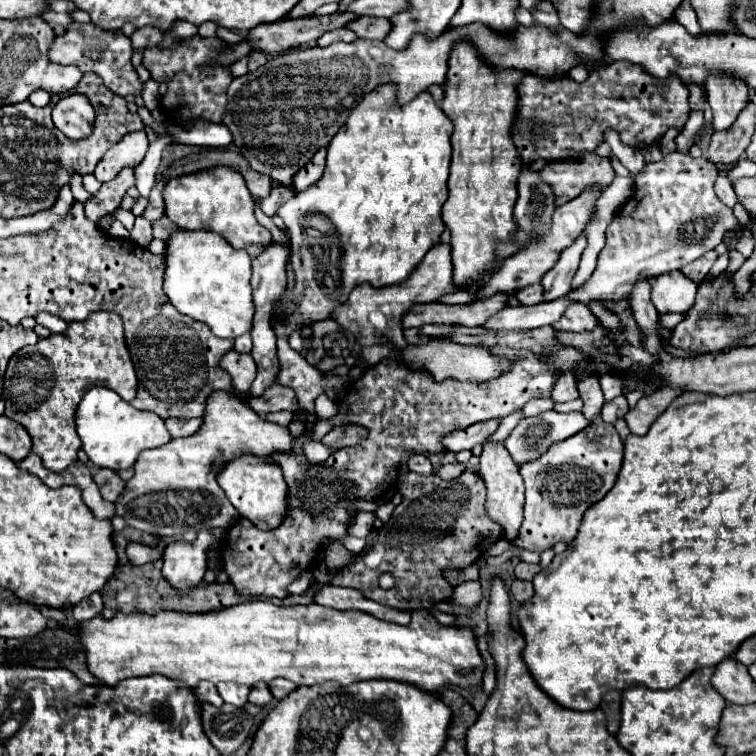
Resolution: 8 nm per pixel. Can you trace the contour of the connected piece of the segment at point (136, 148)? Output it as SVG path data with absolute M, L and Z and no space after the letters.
M146 131L128 133L120 143L112 145L104 153L102 161L94 169L94 177L100 183L106 183L112 181L124 167L138 167L146 155L146 147L148 147Z

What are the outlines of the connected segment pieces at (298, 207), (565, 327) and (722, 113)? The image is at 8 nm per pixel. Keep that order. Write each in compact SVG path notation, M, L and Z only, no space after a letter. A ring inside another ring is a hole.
M388 83L388 85L382 85L382 87L378 87L378 89L376 89L376 91L372 91L372 93L370 93L370 95L366 95L366 97L364 97L364 99L362 99L362 103L360 103L360 105L358 105L358 107L356 107L356 109L354 109L354 111L352 111L352 113L350 113L350 117L348 117L348 121L346 121L346 123L344 123L344 125L342 125L342 129L340 129L340 131L338 131L338 135L334 135L334 139L332 139L332 141L330 141L330 145L328 145L328 159L326 159L326 171L324 171L324 175L322 175L322 179L320 179L320 181L318 181L318 183L316 183L316 185L312 185L312 187L308 187L308 189L306 189L306 191L300 191L300 193L296 193L296 195L294 195L294 197L290 197L290 199L288 199L288 201L286 201L286 203L284 203L284 205L282 205L282 207L280 207L280 209L278 209L278 215L280 215L280 217L282 217L282 221L284 221L284 223L286 223L286 229L288 229L288 225L290 225L290 227L292 227L292 229L288 229L288 231L290 231L290 233L292 233L292 271L294 271L294 289L326 289L326 285L316 285L316 279L330 279L330 285L332 285L332 291L334 291L334 293L332 293L332 297L330 297L330 293L328 293L328 295L320 295L320 297L318 297L318 303L322 303L322 307L320 307L320 305L318 305L318 309L312 309L312 307L308 307L308 301L306 301L306 305L304 305L304 303L302 303L302 301L300 301L300 293L286 293L286 295L284 295L284 297L282 297L282 299L280 299L280 315L284 315L284 313L290 313L290 315L292 315L292 311L294 311L294 313L298 313L298 315L296 315L296 319L290 319L290 321L280 321L280 323L278 323L278 325L276 325L276 327L274 327L274 329L276 329L276 337L277 337L277 357L278 357L278 361L279 361L279 374L278 374L278 379L276 379L276 383L280 383L280 385L288 385L288 387L294 387L294 391L296 391L296 395L298 395L298 401L300 401L300 411L304 411L304 413L306 413L306 415L308 415L308 417L306 417L306 423L305 423L305 424L306 424L306 427L307 427L307 429L308 429L308 430L309 430L309 431L310 431L310 430L311 430L311 428L312 428L312 427L313 427L313 425L314 425L314 419L316 419L316 413L314 413L314 399L316 399L316 397L318 397L318 395L322 395L322 393L324 393L324 395L328 395L328 397L330 397L330 399L332 399L332 401L338 401L338 399L340 399L340 397L342 397L342 393L344 393L344 387L346 387L346 383L348 383L348 379L346 379L346 377L336 377L336 375L334 375L334 377L328 377L328 375L324 375L324 373L322 373L322 371L318 371L318 369L316 369L316 367L315 367L315 366L312 366L312 365L310 365L310 364L309 364L309 363L308 363L308 362L307 362L307 361L306 361L306 359L305 359L305 357L303 357L303 356L302 356L302 355L301 355L301 354L300 354L300 352L297 352L297 351L295 351L295 350L294 350L294 349L292 349L292 348L291 348L291 347L290 347L290 345L289 345L289 342L288 342L288 339L289 339L289 337L290 337L290 333L292 333L292 331L294 331L294 329L298 329L298 327L302 327L302 325L308 325L308 323L314 323L314 321L318 321L318 319L328 319L328 317L330 317L330 313L332 313L332 307L334 307L334 305L338 305L338 303L344 303L344 301L346 301L346 297L348 297L348 293L350 293L350 291L352 291L352 289L354 289L354 287L356 287L356 285L360 285L360 283L364 283L364 281L366 281L366 283L370 283L370 285L372 285L372 287L386 287L386 285L394 285L394 283L400 283L400 281L404 281L404 279L406 279L406 277L408 277L408 275L410 275L410 273L412 273L412 271L414 271L414 267L416 267L416 265L418 265L418 263L420 263L420 261L422 261L422 257L424 257L424 255L426 255L426 251L428 251L428 249L430 249L430 247L432 247L432 245L434 245L434 243L438 243L438 241L440 241L440 235L442 235L442 231L444 231L444 221L442 221L442 217L440 217L440 211L442 211L442 205L444 205L444 201L446 201L446 199L448 199L448 187L446 187L446 181L448 181L448 167L450 167L450 155L452 155L452 147L450 147L450 133L452 133L452 121L450 121L450 119L448 119L448 117L446 117L446 115L444 115L444 111L442 111L442 109L440 109L440 107L438 107L438 105L436 105L436 101L434 101L434 99L432 99L432 95L430 95L430 93L426 93L426 91L424 91L424 93L420 93L420 95L418 95L418 97L416 97L416 99L412 99L412 101L410 101L410 103L406 103L406 105L402 105L402 107L400 107L400 105L396 105L396 89L394 89L394 85L392 85L392 83ZM310 213L316 213L316 215L324 215L324 217L328 217L328 219L330 219L330 221L332 221L332 225L334 225L334 229L336 229L336 233L338 233L338 237L334 237L334 239L332 239L332 237L324 237L324 235L322 235L322 233L318 233L318 231L314 231L314 229L304 229L304 225L302 225L302 217L304 217L304 215L310 215ZM324 297L328 297L328 299L330 299L330 303L328 303L328 307L324 307ZM286 303L290 303L290 305L296 305L296 309L292 309L292 311L286 311Z
M570 303L570 307L566 307L562 319L558 319L558 323L554 323L552 327L558 331L574 331L574 333L582 333L582 331L592 331L596 327L596 317L592 315L592 311L582 305L582 303Z
M712 75L706 79L706 97L714 113L714 129L728 129L738 113L748 105L748 87L742 79L730 79L730 75Z

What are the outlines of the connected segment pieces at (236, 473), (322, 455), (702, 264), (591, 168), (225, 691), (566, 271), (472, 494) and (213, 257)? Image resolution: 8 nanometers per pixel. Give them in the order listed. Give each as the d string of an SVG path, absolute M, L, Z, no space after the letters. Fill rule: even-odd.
M242 455L240 459L234 459L226 467L222 467L218 475L218 483L230 497L230 503L236 507L240 517L246 517L262 531L270 531L278 527L288 515L286 481L276 463L268 463L252 455Z
M309 438L302 446L303 452L311 465L321 465L330 456L329 449L321 442L315 442Z
M708 251L706 255L702 255L700 259L696 259L694 263L688 263L684 269L682 269L682 273L686 275L686 277L690 277L694 283L700 283L702 279L704 279L704 275L710 271L710 267L714 265L714 261L716 261L716 251Z
M586 153L584 159L578 163L550 163L544 165L540 171L542 179L546 179L550 187L554 187L556 207L578 197L584 187L598 183L598 187L606 189L614 181L614 169L610 165L610 159L602 159L596 153Z
M218 683L218 693L226 703L244 707L246 701L248 701L250 687L242 687L242 685L236 685L236 683Z
M582 233L574 241L574 245L570 245L568 249L562 251L556 265L540 281L540 285L544 289L544 301L554 301L554 299L560 299L562 295L570 293L570 281L578 271L580 255L584 249L586 249L586 235Z
M406 471L400 473L398 481L400 481L402 503L394 509L390 523L386 523L380 529L380 537L384 539L384 543L377 540L372 546L365 548L361 555L361 560L368 567L357 571L356 564L350 565L340 575L334 577L333 581L332 577L316 577L314 585L308 587L308 591L304 591L302 595L288 595L286 599L282 599L282 605L312 603L316 591L328 583L354 587L362 591L366 599L404 611L430 609L434 603L452 597L452 585L444 579L442 569L470 567L502 535L502 527L498 527L498 523L494 523L484 509L486 485L482 483L482 477L472 471L464 471L454 481L442 481L436 473L424 477ZM384 571L392 571L392 575L396 577L396 587L390 591L378 587L379 576Z
M176 231L166 247L166 275L164 275L164 291L170 303L184 315L198 319L210 327L216 337L236 339L242 333L250 333L254 317L252 299L252 259L246 251L234 251L226 239L218 233L210 231Z

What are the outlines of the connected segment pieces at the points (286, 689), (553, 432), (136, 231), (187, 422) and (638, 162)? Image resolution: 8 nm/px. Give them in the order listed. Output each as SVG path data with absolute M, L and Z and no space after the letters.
M274 679L274 681L268 683L268 687L270 687L270 691L272 691L272 695L276 699L284 699L290 691L296 689L296 685L290 683L290 681L286 681L286 679Z
M554 409L548 410L536 417L522 419L504 441L504 447L508 449L514 463L530 463L538 459L538 455L544 455L550 445L572 437L588 423L590 421L586 421L582 413L558 413Z
M136 217L134 229L130 231L130 239L134 243L138 243L140 247L148 247L150 241L152 241L152 225L150 225L150 221L146 221L144 217Z
M166 419L166 427L172 437L190 437L198 431L202 419Z
M608 131L606 135L608 135L606 141L608 141L608 145L612 147L612 151L614 151L614 155L618 157L618 161L630 171L630 177L636 177L636 175L638 175L638 167L644 167L644 157L642 157L642 153L640 153L638 149L620 145L620 139L618 139L616 133L610 133L610 131Z

